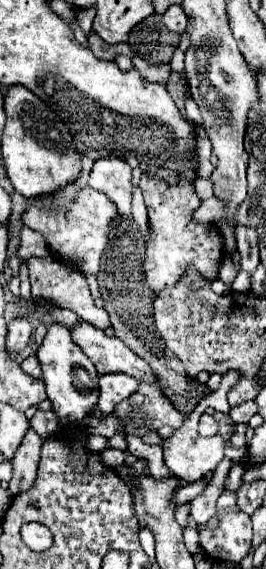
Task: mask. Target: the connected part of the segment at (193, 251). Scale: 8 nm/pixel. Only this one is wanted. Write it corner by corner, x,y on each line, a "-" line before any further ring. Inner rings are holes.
141,175
141,191
153,233
153,243
147,247
145,257
145,275
151,291
161,293
163,289
175,287
185,275
187,267
195,267
209,281
219,279
219,265
223,259
221,233
217,233
215,225
199,225
191,221
193,209
197,209
201,203
193,191
193,181
181,181
181,185
171,187
165,185
165,181
157,181
157,177

